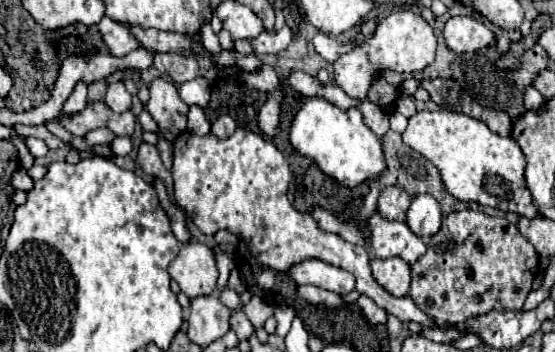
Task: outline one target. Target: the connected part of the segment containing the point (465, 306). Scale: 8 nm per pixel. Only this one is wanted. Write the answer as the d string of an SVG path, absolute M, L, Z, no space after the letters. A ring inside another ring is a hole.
M478 210L450 212L442 218L440 232L430 238L428 252L412 266L412 284L408 296L426 316L432 316L432 320L436 320L436 328L456 326L468 320L468 316L480 316L480 312L504 312L504 308L522 308L536 272L536 250L506 218L488 216Z

